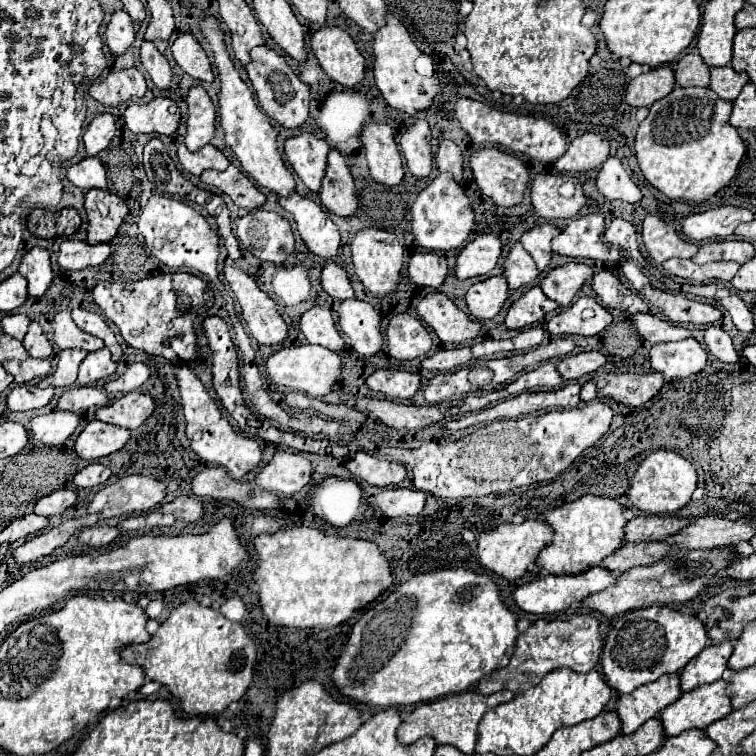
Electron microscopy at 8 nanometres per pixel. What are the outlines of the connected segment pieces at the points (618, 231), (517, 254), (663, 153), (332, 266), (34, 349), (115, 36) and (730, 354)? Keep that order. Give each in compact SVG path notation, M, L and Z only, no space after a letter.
M615 218L605 230L605 240L615 246L615 238L637 238L635 226L623 218Z
M519 242L513 244L513 248L505 260L503 276L507 278L511 290L529 286L529 284L537 282L537 278L539 278L539 270L537 270L533 258L523 250L523 246Z
M677 86L669 96L655 102L649 108L649 116L639 124L635 136L635 156L645 180L671 200L703 202L711 198L715 192L719 192L733 178L745 154L745 144L737 128L729 124L729 114L731 114L731 102L725 102L721 98L713 100L711 88Z
M335 262L325 264L325 268L321 272L321 286L331 298L337 298L337 300L355 298L347 272L341 266L337 266Z
M31 322L29 332L27 332L25 340L23 340L23 346L27 348L29 356L33 356L33 358L49 358L53 354L53 346L45 338L45 334L43 334L43 330L41 330L41 326L37 322Z
M123 10L113 12L107 32L105 32L105 40L113 56L121 56L133 46L135 30L133 30L133 20L129 18L129 14L125 14Z
M709 326L705 330L705 344L707 344L707 350L721 362L729 362L729 364L739 362L739 354L733 348L731 336L719 326Z

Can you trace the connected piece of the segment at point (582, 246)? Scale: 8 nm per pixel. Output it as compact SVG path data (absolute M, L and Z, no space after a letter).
M585 214L581 218L575 218L555 240L553 240L553 252L561 256L571 258L591 258L595 262L621 266L623 252L617 252L609 244L601 240L601 234L605 230L603 214Z

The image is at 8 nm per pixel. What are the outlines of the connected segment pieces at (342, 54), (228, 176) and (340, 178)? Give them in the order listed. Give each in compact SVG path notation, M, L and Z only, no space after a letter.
M323 26L323 28L319 28L311 36L311 50L317 56L321 68L335 82L339 82L339 84L343 84L347 88L353 88L353 86L357 86L363 80L363 76L365 76L365 58L359 54L353 38L343 28L337 28L337 26Z
M233 164L225 172L205 170L205 174L201 174L201 182L207 184L207 186L219 188L237 206L247 208L247 210L255 210L265 202L263 192L259 192L259 188L239 168L235 168Z
M337 150L329 152L329 170L325 174L319 198L329 212L341 218L349 218L357 210L357 190L345 164L345 158L337 154Z

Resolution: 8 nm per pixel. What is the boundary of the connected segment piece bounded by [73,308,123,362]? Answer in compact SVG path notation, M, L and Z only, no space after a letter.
M75 308L75 310L73 310L73 320L75 320L75 324L77 324L83 332L87 332L87 334L97 336L97 338L103 340L105 346L111 350L115 362L123 356L123 348L117 344L113 330L107 326L107 322L105 322L99 314L89 312L89 310L83 310L83 308Z

